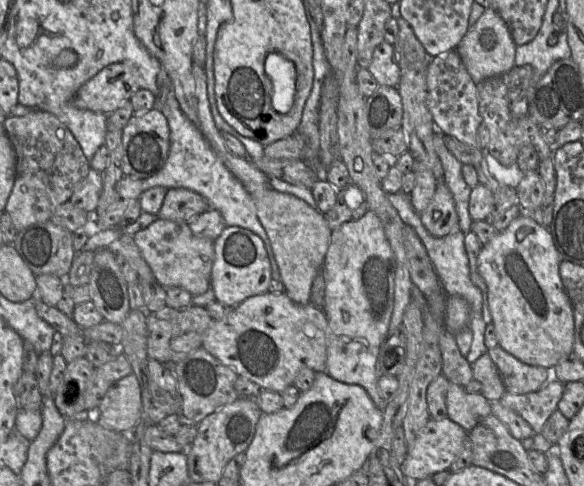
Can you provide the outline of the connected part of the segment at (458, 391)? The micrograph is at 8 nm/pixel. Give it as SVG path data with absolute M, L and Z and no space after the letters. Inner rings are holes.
M449 383L447 391L447 417L471 431L482 419L491 414L491 402L481 393L469 393L464 387Z

